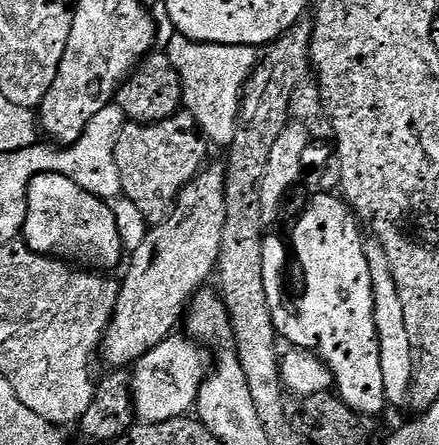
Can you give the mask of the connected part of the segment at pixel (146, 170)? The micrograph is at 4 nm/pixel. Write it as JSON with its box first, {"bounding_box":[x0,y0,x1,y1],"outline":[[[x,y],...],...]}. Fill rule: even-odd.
{"bounding_box":[115,112,209,223],"outline":[[[186,112],[160,122],[124,125],[115,149],[122,197],[137,204],[148,223],[162,222],[172,209],[173,200],[178,199],[179,193],[204,169],[208,161],[207,150],[209,151],[208,143],[198,124]]]}

